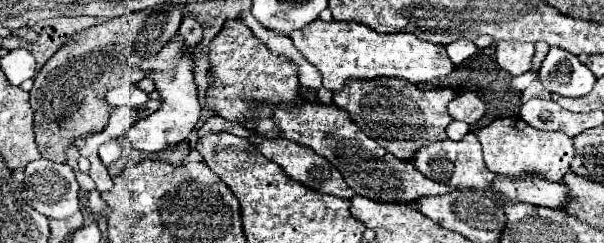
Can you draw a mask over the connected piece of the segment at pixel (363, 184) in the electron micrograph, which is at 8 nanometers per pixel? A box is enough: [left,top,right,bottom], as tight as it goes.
[250,97,456,203]

